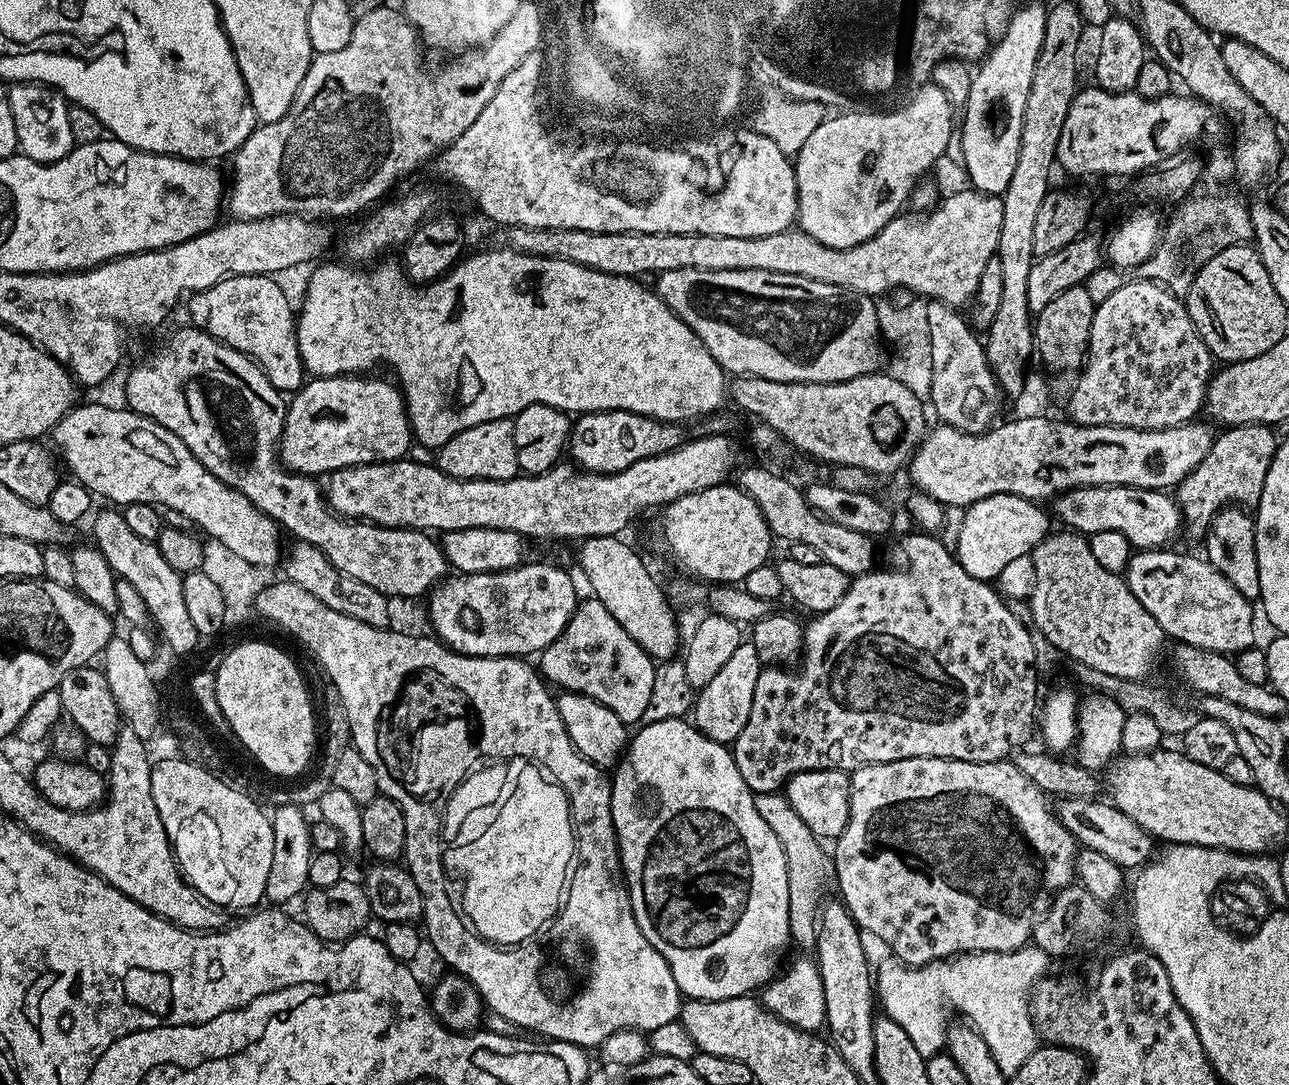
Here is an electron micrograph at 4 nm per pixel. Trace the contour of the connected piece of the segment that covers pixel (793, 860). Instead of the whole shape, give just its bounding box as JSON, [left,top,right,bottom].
[756,794,834,950]

